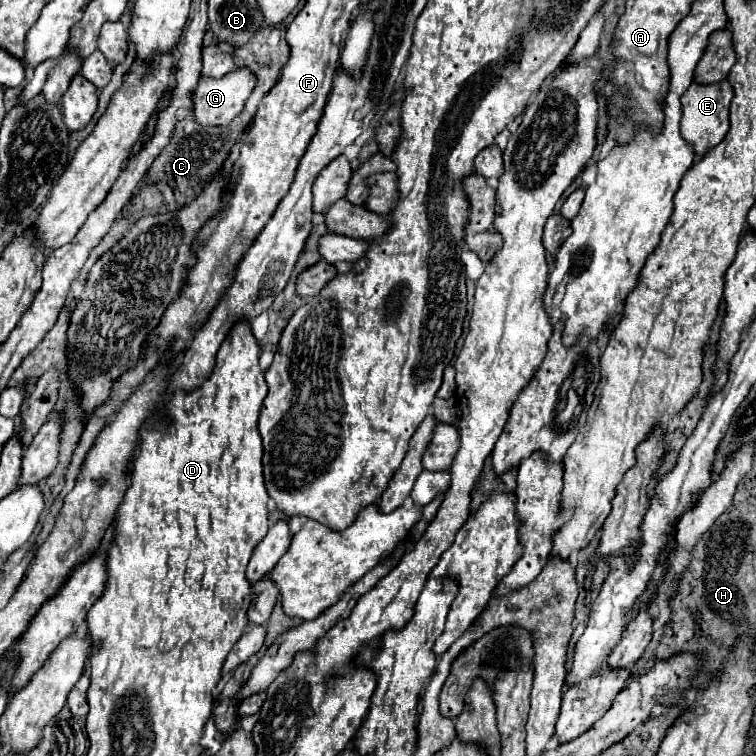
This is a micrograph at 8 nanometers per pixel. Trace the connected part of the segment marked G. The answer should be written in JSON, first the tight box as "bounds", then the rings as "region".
{"bounds":[192,68,256,126],"region":[[[236,68],[230,74],[226,74],[224,78],[200,76],[198,86],[194,88],[194,94],[192,94],[194,120],[200,126],[226,126],[226,124],[230,124],[242,112],[244,102],[252,94],[254,86],[256,86],[256,78],[248,68]]]}

